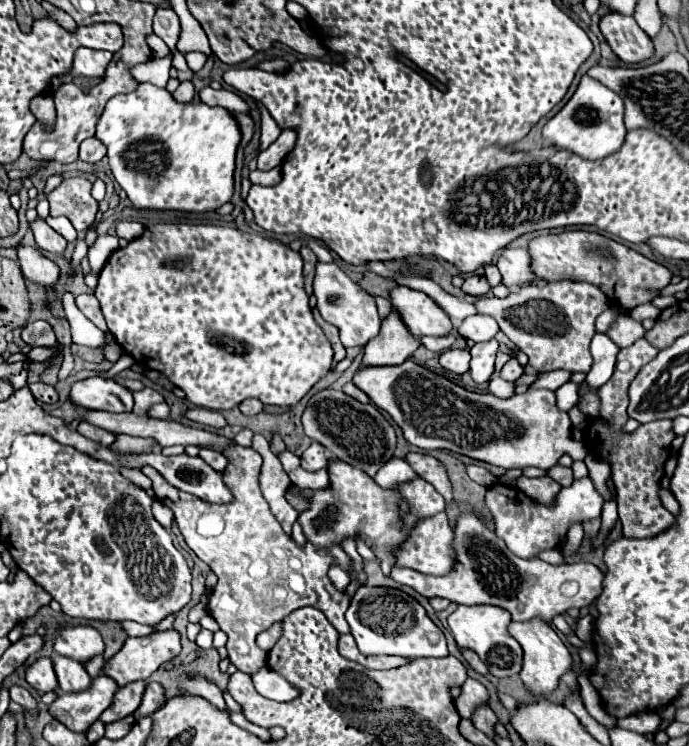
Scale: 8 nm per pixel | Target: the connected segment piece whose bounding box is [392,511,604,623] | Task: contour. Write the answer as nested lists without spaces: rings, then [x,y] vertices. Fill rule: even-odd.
[[[474,511],[460,513],[452,531],[454,531],[452,547],[454,547],[456,563],[454,563],[450,573],[432,577],[432,575],[422,575],[422,573],[414,571],[414,569],[392,567],[392,579],[402,583],[402,585],[412,587],[414,591],[418,591],[420,595],[424,595],[428,599],[430,597],[444,597],[444,599],[448,599],[452,603],[468,605],[468,607],[470,605],[496,605],[496,607],[502,607],[502,609],[506,609],[512,615],[512,621],[528,621],[532,617],[542,617],[542,619],[546,619],[546,623],[550,623],[558,613],[566,613],[570,607],[590,605],[590,603],[596,601],[596,595],[602,593],[600,589],[602,589],[604,573],[596,565],[584,563],[584,561],[570,563],[570,565],[550,565],[550,563],[540,561],[540,559],[520,559],[506,547],[506,543],[494,531],[490,531],[484,525],[484,521]],[[568,583],[576,585],[574,591],[568,591]]]

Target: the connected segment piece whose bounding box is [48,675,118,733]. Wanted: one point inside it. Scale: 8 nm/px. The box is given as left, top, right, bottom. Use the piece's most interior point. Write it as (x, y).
(77, 711)

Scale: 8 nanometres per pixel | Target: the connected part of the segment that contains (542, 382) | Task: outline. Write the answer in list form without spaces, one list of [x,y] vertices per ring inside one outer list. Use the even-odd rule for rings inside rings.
[[[552,371],[552,373],[540,373],[538,375],[538,381],[532,385],[532,387],[538,387],[538,389],[550,389],[550,391],[556,391],[558,387],[562,387],[564,383],[568,383],[572,377],[570,371]]]

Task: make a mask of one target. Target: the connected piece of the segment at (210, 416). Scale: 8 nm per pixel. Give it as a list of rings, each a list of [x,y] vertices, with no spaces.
[[[194,407],[194,409],[188,409],[184,413],[186,419],[194,421],[194,423],[200,423],[200,425],[206,425],[206,427],[224,427],[226,425],[226,419],[222,417],[222,413],[218,411],[210,411],[210,409],[202,409],[202,407]]]

